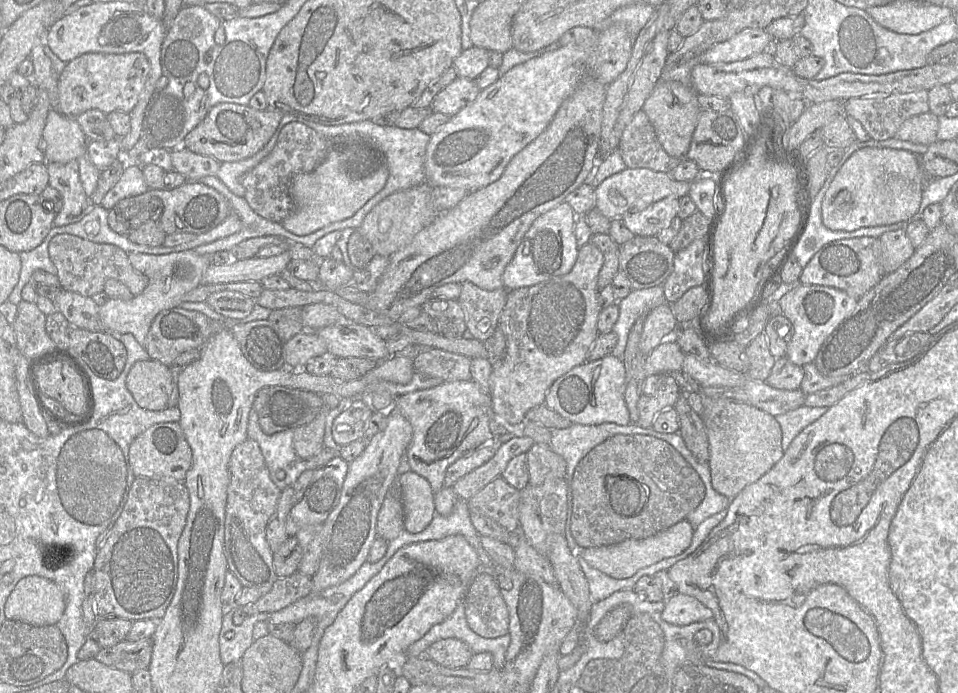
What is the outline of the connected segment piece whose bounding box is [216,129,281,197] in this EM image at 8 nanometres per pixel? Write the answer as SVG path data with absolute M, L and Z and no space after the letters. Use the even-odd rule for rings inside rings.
M278 129L270 141L255 155L238 162L222 162L216 177L220 179L233 194L244 197L245 189L241 184L242 176L258 165L273 150L280 131L281 130Z

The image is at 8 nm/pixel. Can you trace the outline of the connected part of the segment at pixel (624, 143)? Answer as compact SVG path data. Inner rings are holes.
M643 109L624 129L617 150L628 168L647 168L667 174L686 158L666 153Z

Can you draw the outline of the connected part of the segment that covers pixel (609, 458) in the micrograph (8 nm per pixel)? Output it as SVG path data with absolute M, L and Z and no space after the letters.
M617 434L592 448L574 471L571 533L583 549L645 539L686 519L705 493L698 473L668 442L645 434Z

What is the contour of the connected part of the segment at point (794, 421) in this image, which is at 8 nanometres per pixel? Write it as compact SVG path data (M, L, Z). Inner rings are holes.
M802 405L797 409L774 416L782 431L781 447L786 451L792 440L809 424L821 417L828 407L808 407Z

